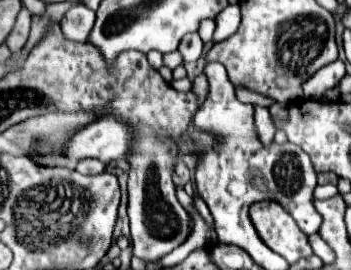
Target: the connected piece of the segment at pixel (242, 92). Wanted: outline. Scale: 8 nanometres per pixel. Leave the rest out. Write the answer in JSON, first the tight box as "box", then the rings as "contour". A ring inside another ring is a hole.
{"box":[236,87,275,108],"contour":[[[242,87],[236,88],[236,96],[241,102],[252,104],[254,106],[269,108],[275,103],[275,101],[269,97],[244,89]]]}

